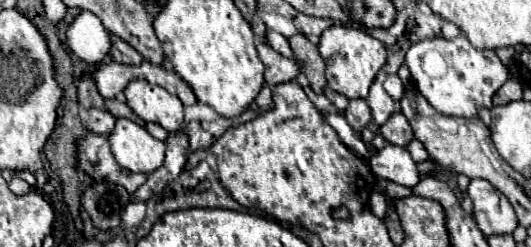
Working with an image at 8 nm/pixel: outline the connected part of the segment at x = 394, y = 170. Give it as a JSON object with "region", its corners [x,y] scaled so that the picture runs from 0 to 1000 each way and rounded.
{"region":[[[731,587],[719,611],[712,611],[712,628],[697,644],[697,676],[712,717],[772,765],[791,733],[791,700],[772,619],[750,587]]]}

